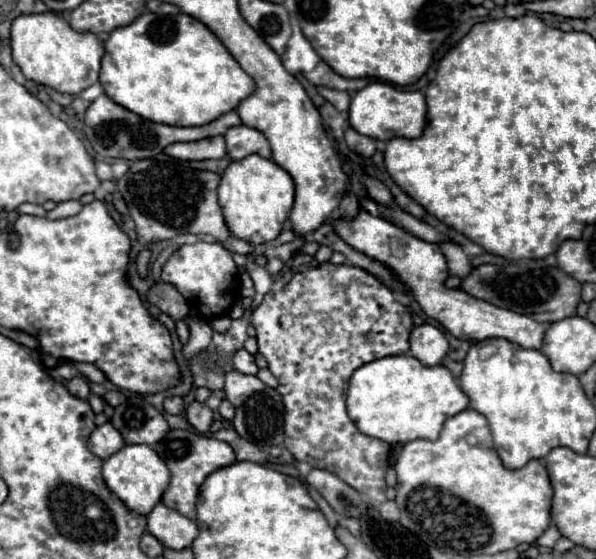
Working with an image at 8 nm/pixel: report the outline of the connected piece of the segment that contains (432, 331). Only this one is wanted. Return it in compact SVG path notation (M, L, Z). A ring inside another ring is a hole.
M434 325L414 327L410 333L410 355L426 367L436 367L448 355L448 341L444 333Z

